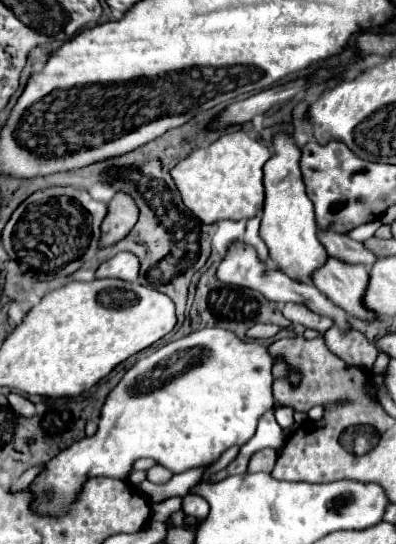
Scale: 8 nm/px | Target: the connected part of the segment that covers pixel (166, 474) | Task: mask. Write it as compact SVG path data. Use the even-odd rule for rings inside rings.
M155 465L155 467L151 467L151 469L147 471L147 479L149 479L151 483L163 485L163 483L167 483L171 477L173 477L173 473L171 473L169 469L161 467L161 465Z

